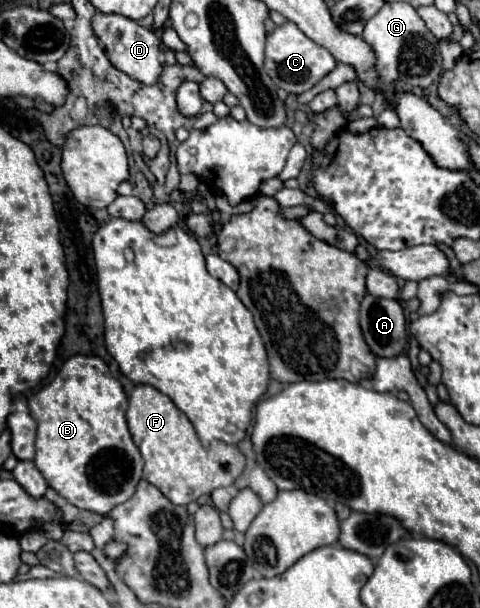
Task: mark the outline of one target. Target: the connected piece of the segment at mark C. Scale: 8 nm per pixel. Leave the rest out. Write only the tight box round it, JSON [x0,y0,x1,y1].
[267,22,337,94]

